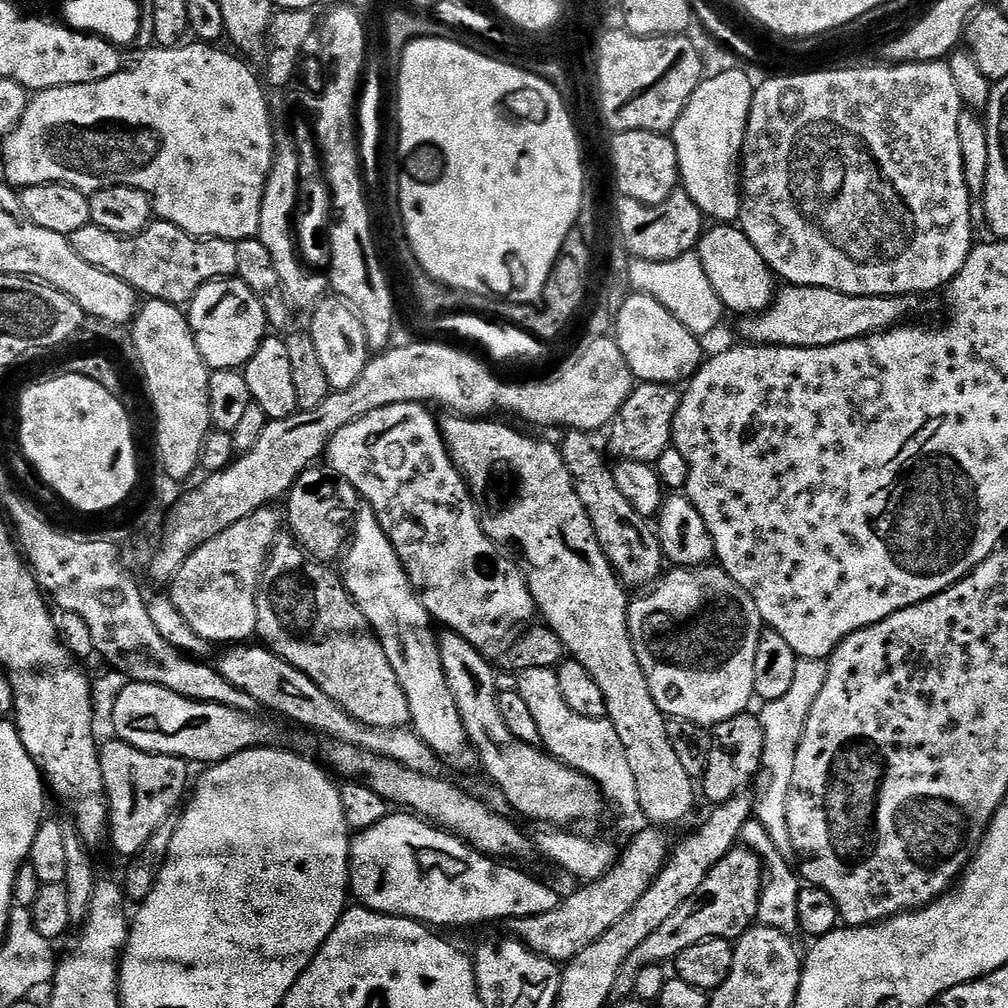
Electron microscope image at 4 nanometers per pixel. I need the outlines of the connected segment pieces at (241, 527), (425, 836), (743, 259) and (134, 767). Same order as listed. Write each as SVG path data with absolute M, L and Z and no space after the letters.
M269 506L250 514L250 518L242 518L242 522L234 522L222 534L210 538L210 542L202 542L177 574L170 581L170 599L172 605L186 618L186 626L198 634L198 638L207 640L209 645L235 646L243 645L256 636L256 623L258 622L258 606L256 605L256 592L260 588L260 573L264 571L264 563L272 551L282 532L282 512L279 507Z
M400 810L395 814L389 814L386 818L382 818L382 822L378 822L378 826L370 826L370 830L365 832L357 832L351 837L352 854L350 857L350 892L353 897L356 896L363 907L369 908L372 912L380 912L384 916L401 916L407 920L419 920L425 926L431 926L433 929L440 928L472 928L475 924L492 924L495 920L505 920L511 922L521 920L522 918L530 918L538 914L550 914L550 910L554 910L562 899L561 893L558 894L548 884L543 884L540 880L535 880L532 876L527 876L518 868L511 868L511 863L497 862L493 857L485 856L483 852L476 851L475 848L469 846L459 836L445 832L439 826L433 826L426 820L421 820L415 814L409 814L407 811Z
M720 222L709 227L696 245L694 255L702 262L702 270L706 270L706 278L710 278L714 294L718 294L729 313L737 312L740 318L755 316L772 305L778 291L774 273L762 254L754 250L754 242L746 238L743 228L732 222Z
M109 738L105 744L103 741L99 749L104 789L108 795L110 844L116 847L118 855L131 858L150 842L150 834L173 815L172 811L181 807L190 788L190 764L177 756L143 752L115 738Z

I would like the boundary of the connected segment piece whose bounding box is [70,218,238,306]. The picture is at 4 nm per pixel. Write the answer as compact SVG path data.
M156 218L136 236L119 236L97 224L82 226L70 237L75 252L90 266L122 278L141 297L165 300L177 306L191 304L194 294L215 280L227 280L238 270L237 241L201 238L183 232L178 226Z

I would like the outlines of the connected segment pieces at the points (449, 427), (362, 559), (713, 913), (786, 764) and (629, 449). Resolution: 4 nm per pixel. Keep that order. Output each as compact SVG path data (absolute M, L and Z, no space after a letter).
M492 418L451 419L452 420L441 419L439 421L440 432L444 435L444 445L448 448L448 453L454 462L454 466L460 469L460 472L464 476L464 480L468 484L469 492L472 493L473 497L475 497L483 507L485 504L485 506L489 508L489 512L487 513L485 511L482 516L484 533L487 534L492 541L500 545L501 549L507 550L509 553L515 554L518 557L519 563L524 569L524 577L528 580L528 589L536 603L537 613L539 613L541 617L544 615L545 618L548 619L545 620L547 627L552 628L554 634L558 634L558 638L564 643L565 649L567 649L575 659L579 660L582 666L588 668L590 678L594 678L594 682L598 682L598 690L604 692L608 716L612 721L614 730L620 732L622 746L626 746L626 754L630 758L630 771L634 774L634 783L638 785L638 806L640 807L642 816L645 816L645 818L648 819L645 821L651 822L655 827L672 830L672 827L674 827L675 824L682 823L692 812L692 784L694 784L694 777L690 774L686 774L682 770L682 761L674 754L674 746L670 746L668 735L666 734L668 720L662 715L658 702L652 700L650 682L646 682L642 666L636 660L634 646L628 639L629 597L620 596L622 585L619 579L614 578L611 566L608 565L604 559L604 551L597 545L594 526L588 522L586 510L580 507L578 494L572 490L570 470L564 468L562 454L558 451L555 443L540 444L540 440L536 436L516 436L514 429L499 428L494 422L495 419Z
M361 503L356 510L343 560L344 588L358 610L362 610L366 622L379 638L382 650L386 650L386 658L390 658L394 674L398 674L402 694L406 694L406 702L410 706L412 731L419 734L430 750L434 750L445 769L453 768L456 772L475 769L478 757L468 740L466 728L462 726L454 694L446 682L446 672L442 670L440 641L432 615L414 590L390 538L386 538L386 530L382 530L368 504Z
M737 846L706 874L702 886L650 938L646 938L637 946L630 958L622 962L622 970L618 970L618 979L614 981L614 990L612 991L612 1000L619 1002L627 1000L636 991L636 979L646 966L659 964L661 966L675 961L686 946L694 946L703 940L731 940L733 942L740 939L740 936L747 928L753 927L757 923L756 907L760 901L760 892L764 888L766 873L763 863L759 856L751 848Z
M799 658L794 666L794 678L782 698L774 698L759 709L764 735L764 753L760 775L754 781L754 818L766 826L766 834L774 842L779 852L792 852L790 842L790 826L786 822L786 802L790 794L790 786L794 778L794 758L798 754L798 742L802 742L802 730L806 730L806 718L810 718L810 710L818 694L822 694L822 686L826 683L827 660L818 658Z
M637 383L630 398L622 402L622 410L618 410L618 414L612 419L607 433L607 451L612 451L617 461L629 460L655 465L656 460L662 458L668 448L673 447L672 427L678 414L681 395L681 389L670 384Z

